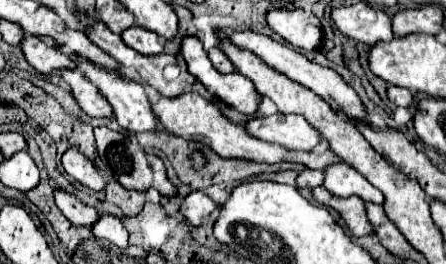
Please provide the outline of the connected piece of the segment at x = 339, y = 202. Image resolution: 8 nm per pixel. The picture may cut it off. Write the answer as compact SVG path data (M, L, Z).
M316 187L312 191L314 199L324 205L324 207L332 207L340 213L340 217L344 219L350 235L354 237L366 237L374 233L374 225L366 219L366 203L358 197L336 197L330 191L326 191L326 187Z

